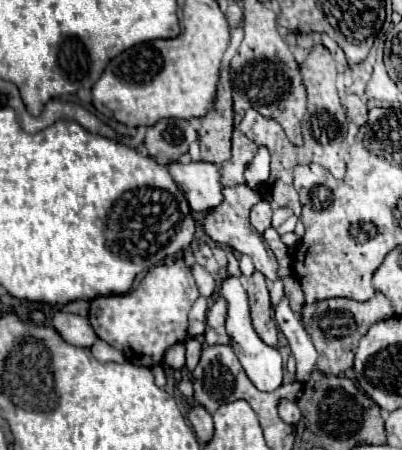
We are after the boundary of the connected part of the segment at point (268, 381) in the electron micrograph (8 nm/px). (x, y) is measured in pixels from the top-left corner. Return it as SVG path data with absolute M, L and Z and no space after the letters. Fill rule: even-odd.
M228 276L222 284L220 284L220 292L228 302L228 318L226 318L226 332L232 340L232 350L238 356L242 368L246 370L248 378L252 380L252 384L262 390L262 392L274 392L280 384L282 384L282 356L274 346L264 344L258 334L252 328L250 322L250 310L248 310L248 298L246 298L246 290L240 282L240 278Z

